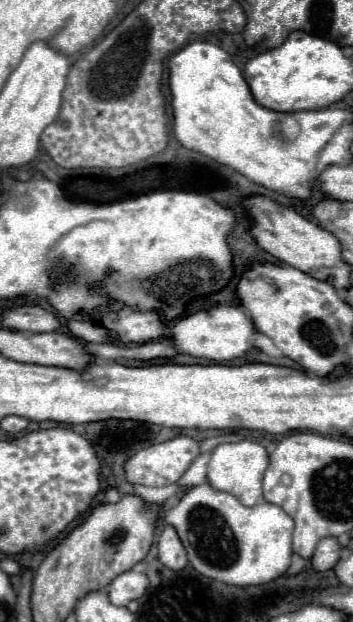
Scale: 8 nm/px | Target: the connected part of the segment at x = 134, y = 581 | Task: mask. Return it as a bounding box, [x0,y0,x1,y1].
[107,571,149,605]

